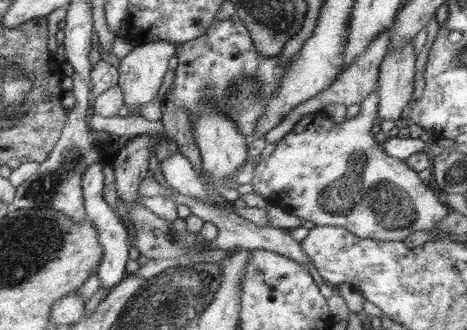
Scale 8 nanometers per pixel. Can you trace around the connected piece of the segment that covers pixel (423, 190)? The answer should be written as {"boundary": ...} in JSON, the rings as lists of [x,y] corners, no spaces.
{"boundary":[[[374,88],[374,92],[359,104],[360,113],[353,118],[345,119],[341,124],[335,124],[325,110],[314,112],[301,118],[294,128],[277,144],[269,158],[261,160],[258,167],[255,168],[254,179],[251,180],[254,192],[264,198],[269,205],[283,208],[283,210],[289,212],[289,214],[293,214],[293,216],[297,216],[297,218],[301,218],[303,221],[311,221],[315,226],[345,227],[363,238],[374,238],[375,240],[382,240],[383,242],[405,240],[407,236],[410,237],[413,232],[419,232],[419,230],[426,230],[426,232],[430,230],[438,232],[441,237],[445,236],[445,233],[439,232],[437,225],[439,221],[446,219],[449,215],[449,210],[447,210],[449,206],[445,206],[445,204],[441,206],[439,196],[437,196],[433,190],[429,190],[429,186],[425,186],[425,184],[421,182],[419,173],[411,169],[405,162],[401,162],[398,158],[391,157],[385,149],[381,148],[381,144],[375,142],[375,138],[373,138],[373,134],[371,134],[373,120],[377,118],[379,100],[381,100],[381,96],[378,96],[378,92],[376,92],[376,88]]]}

